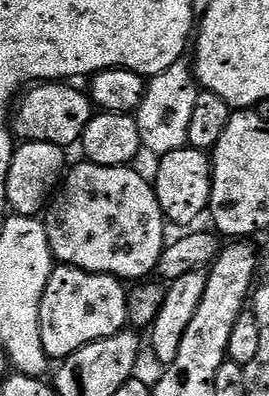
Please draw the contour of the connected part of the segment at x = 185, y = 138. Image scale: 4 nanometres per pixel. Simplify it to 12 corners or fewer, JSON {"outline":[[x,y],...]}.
{"outline":[[188,60],[148,78],[135,114],[146,154],[189,144],[199,92]]}

